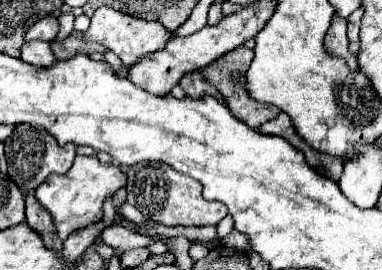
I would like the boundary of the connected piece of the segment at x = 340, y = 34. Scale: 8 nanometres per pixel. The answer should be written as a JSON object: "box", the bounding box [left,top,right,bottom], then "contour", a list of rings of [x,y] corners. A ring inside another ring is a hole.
{"box":[326,16,358,70],"contour":[[[334,16],[332,18],[332,24],[326,32],[326,50],[334,56],[342,56],[346,60],[346,64],[350,66],[350,70],[356,70],[358,68],[358,58],[348,50],[348,36],[346,36],[346,18],[340,18],[340,16]]]}

